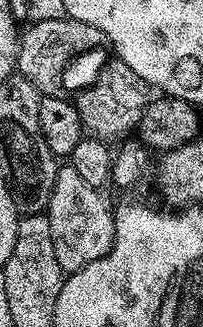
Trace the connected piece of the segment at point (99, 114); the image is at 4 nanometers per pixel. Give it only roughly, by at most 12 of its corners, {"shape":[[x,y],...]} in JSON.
{"shape":[[111,60],[73,104],[89,137],[121,143],[137,131],[148,87]]}

